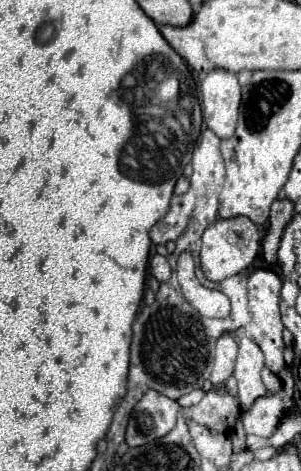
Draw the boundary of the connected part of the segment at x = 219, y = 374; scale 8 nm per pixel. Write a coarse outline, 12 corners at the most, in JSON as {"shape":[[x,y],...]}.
{"shape":[[225,333],[215,347],[209,381],[223,385],[233,375],[237,341]]}

